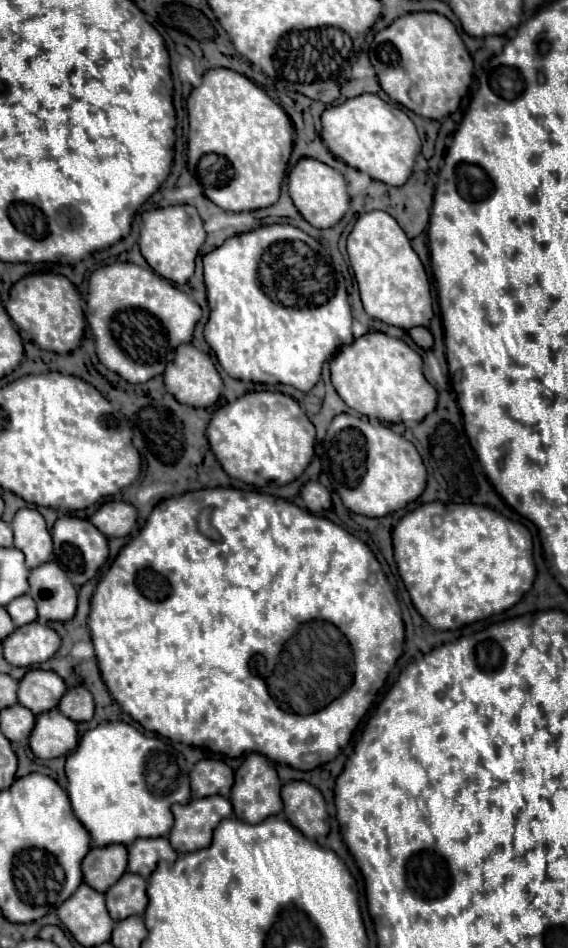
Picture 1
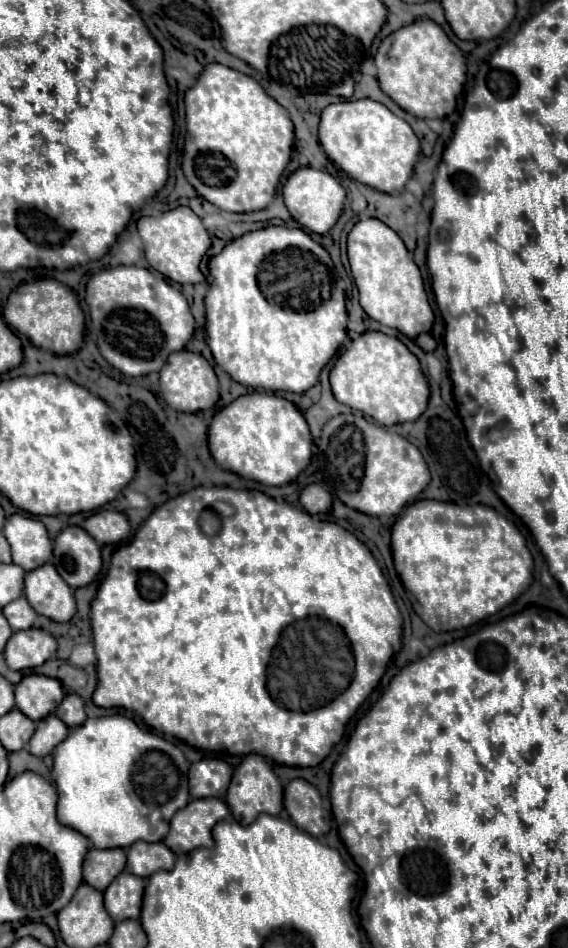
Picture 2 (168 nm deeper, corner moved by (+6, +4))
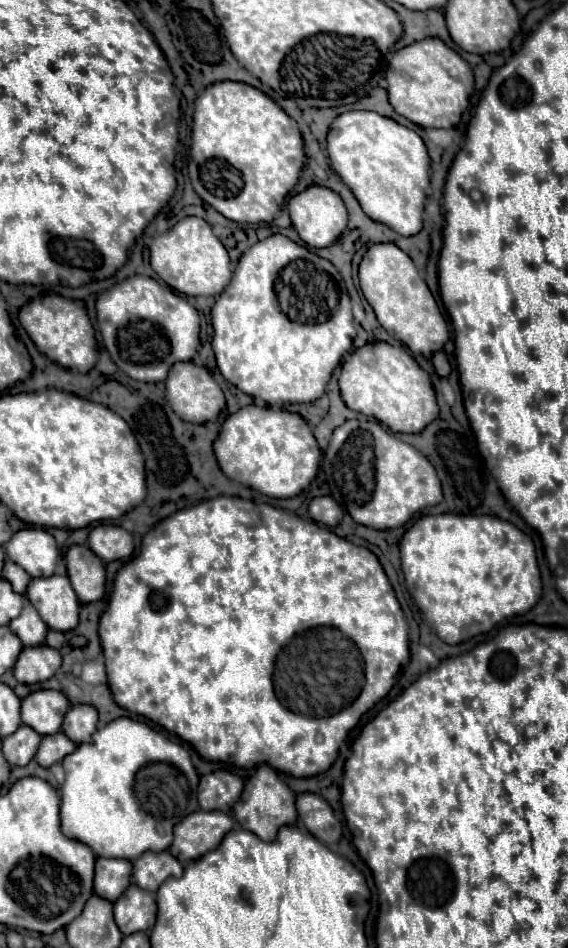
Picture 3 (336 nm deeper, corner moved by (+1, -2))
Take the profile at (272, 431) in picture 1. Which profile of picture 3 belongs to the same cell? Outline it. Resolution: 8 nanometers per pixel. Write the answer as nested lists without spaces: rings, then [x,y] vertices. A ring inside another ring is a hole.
[[[244,406],[228,416],[214,442],[214,454],[230,480],[272,498],[300,494],[316,476],[320,462],[320,448],[308,422],[294,412],[270,406]]]

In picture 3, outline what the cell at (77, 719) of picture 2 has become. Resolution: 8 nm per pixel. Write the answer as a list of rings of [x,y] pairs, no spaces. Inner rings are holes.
[[[78,704],[78,706],[68,708],[68,712],[64,716],[62,732],[72,742],[84,742],[84,740],[92,740],[92,732],[96,730],[96,724],[98,724],[96,708]]]

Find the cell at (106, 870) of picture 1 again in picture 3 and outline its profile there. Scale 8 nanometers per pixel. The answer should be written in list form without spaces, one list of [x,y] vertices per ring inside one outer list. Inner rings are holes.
[[[98,858],[96,876],[94,876],[94,892],[100,898],[114,902],[128,888],[130,876],[132,876],[132,864],[128,860]]]

